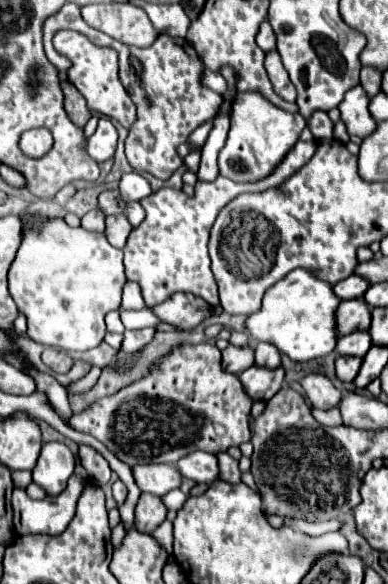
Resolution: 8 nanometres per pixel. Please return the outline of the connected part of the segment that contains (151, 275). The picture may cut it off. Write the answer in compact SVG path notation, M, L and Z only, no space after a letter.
M298 141L288 151L288 155L280 161L280 165L260 181L236 183L218 175L214 181L198 181L194 197L188 197L184 191L176 191L168 187L144 197L140 205L144 207L146 217L136 227L136 231L130 233L124 245L126 277L128 281L134 281L140 285L144 303L152 307L166 301L174 293L192 293L196 297L202 297L210 305L218 305L218 287L210 271L210 257L206 249L208 235L216 215L226 203L230 203L240 193L260 193L270 187L274 189L282 185L304 163L310 161L310 155L314 155L314 141L308 141L308 143Z

